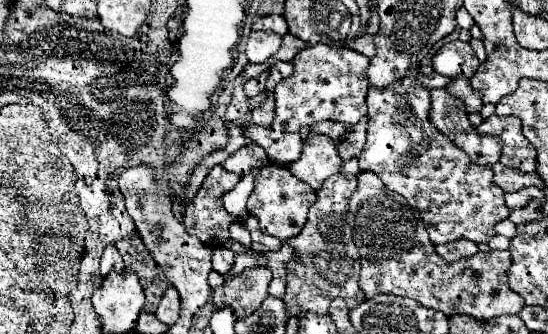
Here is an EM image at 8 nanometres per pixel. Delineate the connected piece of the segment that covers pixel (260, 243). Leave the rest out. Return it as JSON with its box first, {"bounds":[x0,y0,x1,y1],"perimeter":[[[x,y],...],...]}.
{"bounds":[244,216,282,252],"perimeter":[[[248,216],[248,220],[244,222],[244,226],[246,226],[246,228],[250,230],[250,234],[252,234],[252,246],[250,246],[252,250],[256,250],[256,252],[268,252],[268,250],[278,250],[278,248],[282,246],[282,242],[280,242],[278,238],[260,232],[258,220],[256,220],[254,216]]]}

